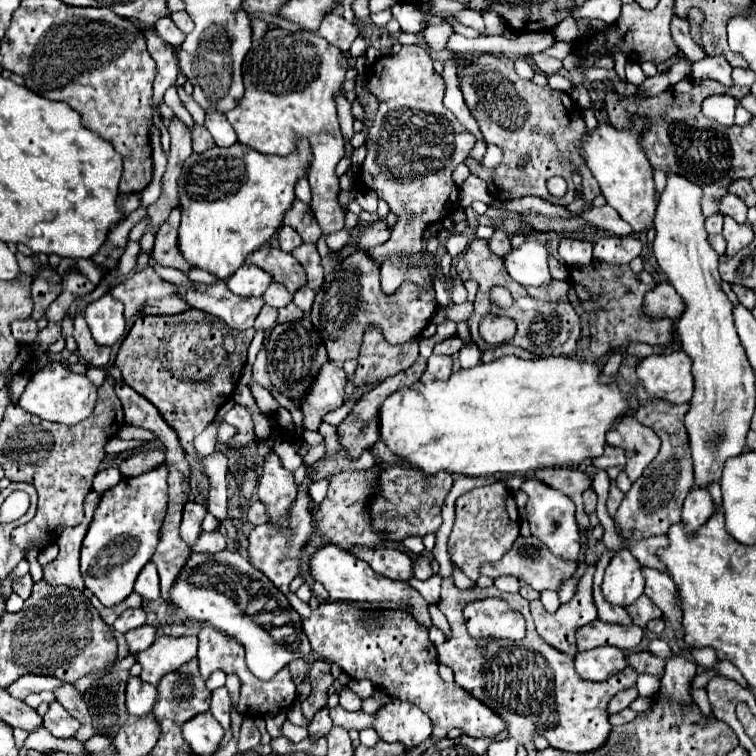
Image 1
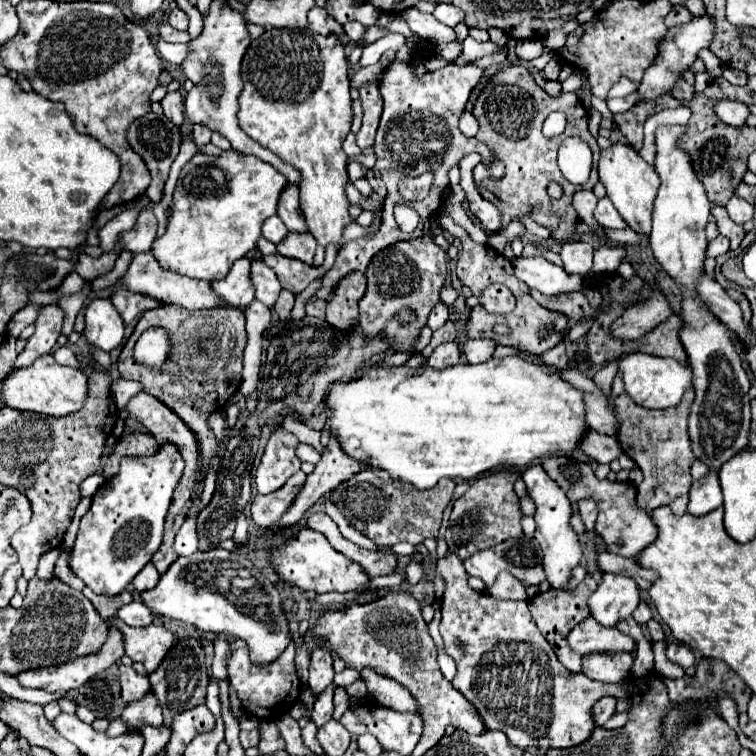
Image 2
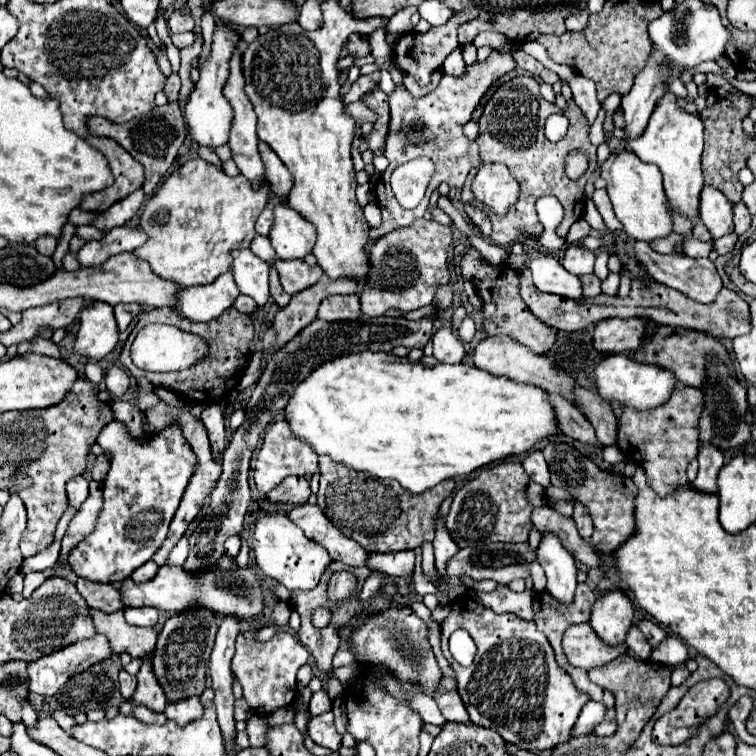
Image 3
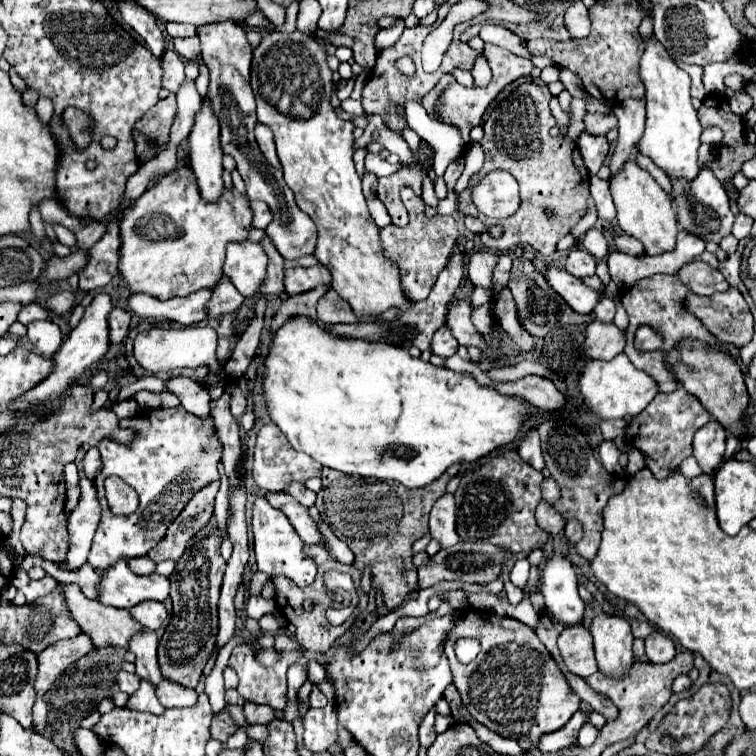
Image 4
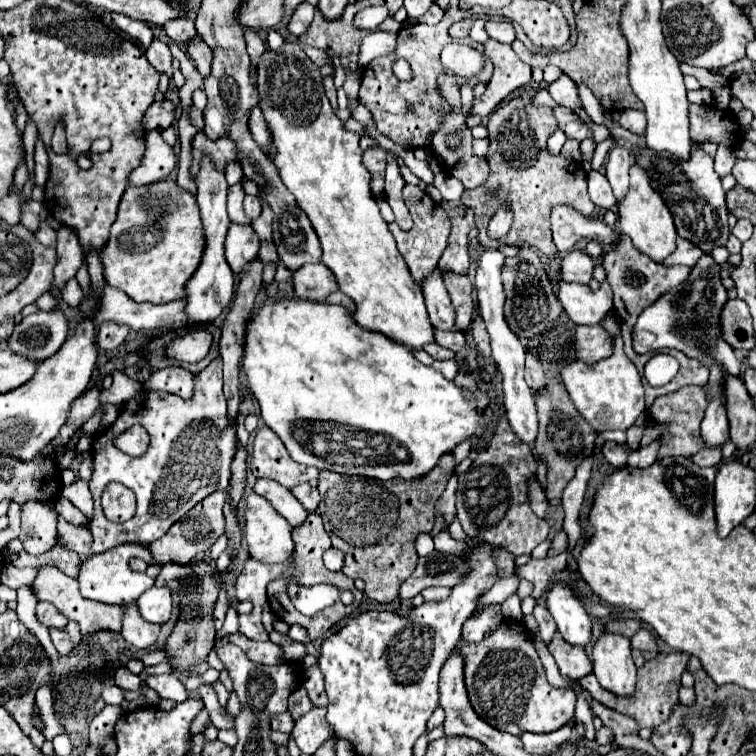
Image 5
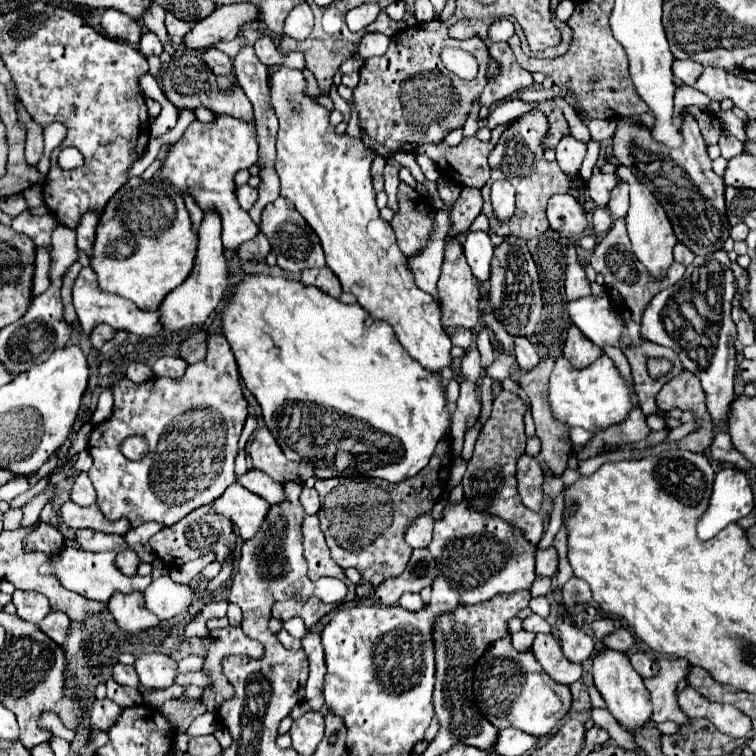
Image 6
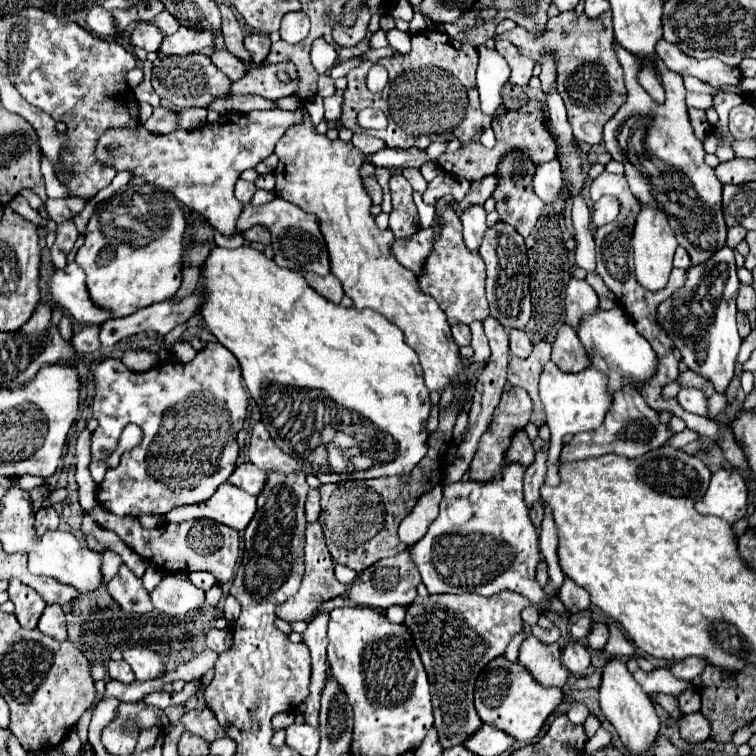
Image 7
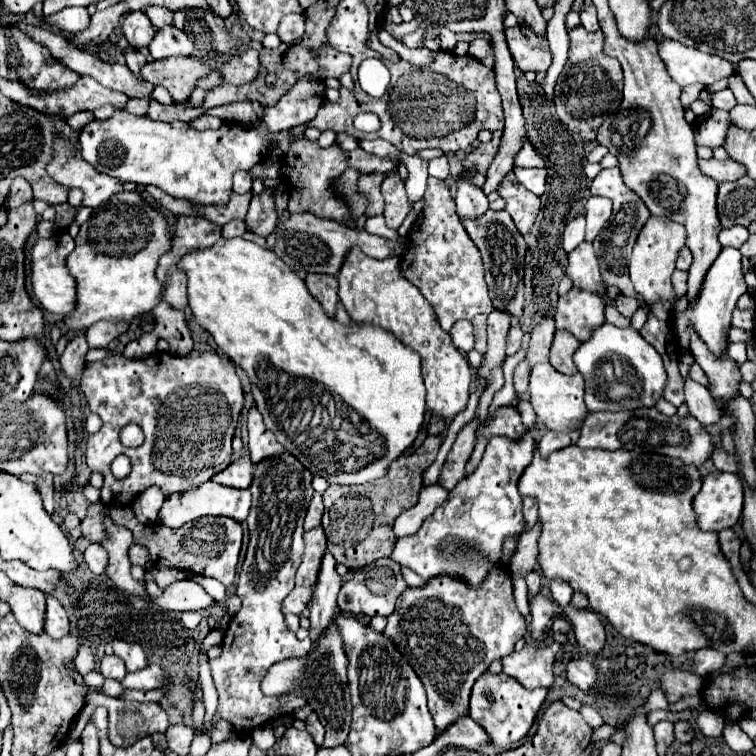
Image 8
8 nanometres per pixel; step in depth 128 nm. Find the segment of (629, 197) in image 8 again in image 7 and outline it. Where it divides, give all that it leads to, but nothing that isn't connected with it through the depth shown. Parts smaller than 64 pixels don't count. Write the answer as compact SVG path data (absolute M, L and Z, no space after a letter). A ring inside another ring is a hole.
M602 172L596 180L592 180L590 184L590 198L592 200L598 200L602 198L604 194L610 194L610 196L616 196L620 200L620 216L612 222L612 224L606 224L606 226L600 226L596 230L596 272L602 276L604 284L616 294L616 300L618 304L626 310L626 314L632 318L638 334L642 334L654 348L656 356L658 356L658 370L656 374L644 382L640 386L642 390L642 396L646 400L646 404L656 410L656 412L670 412L672 416L678 416L686 422L686 426L702 436L708 436L712 440L718 442L720 438L720 426L714 422L714 420L708 420L708 418L702 418L702 416L694 416L690 412L684 412L684 408L680 408L676 404L676 400L662 400L662 388L672 382L676 376L678 376L678 364L680 364L680 352L676 348L672 348L672 340L668 340L668 336L664 336L664 332L660 332L658 324L656 324L656 304L660 304L664 298L670 298L672 292L676 288L680 288L680 284L684 284L686 280L686 270L678 270L674 268L672 274L670 274L670 282L666 288L658 290L658 292L648 292L646 288L642 288L638 282L636 282L636 274L634 274L634 260L632 260L632 230L634 230L634 220L636 220L636 214L640 210L640 202L634 198L634 194L630 192L628 188L628 182L624 176L618 176L618 174L610 174L610 172Z

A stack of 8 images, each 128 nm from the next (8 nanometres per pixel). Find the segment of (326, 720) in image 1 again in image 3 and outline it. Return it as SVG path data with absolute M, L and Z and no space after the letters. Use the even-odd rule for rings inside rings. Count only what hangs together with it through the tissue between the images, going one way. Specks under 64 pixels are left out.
M320 690L316 694L312 694L312 700L310 700L310 716L318 716L318 714L324 714L332 710L332 700L328 696L326 690Z

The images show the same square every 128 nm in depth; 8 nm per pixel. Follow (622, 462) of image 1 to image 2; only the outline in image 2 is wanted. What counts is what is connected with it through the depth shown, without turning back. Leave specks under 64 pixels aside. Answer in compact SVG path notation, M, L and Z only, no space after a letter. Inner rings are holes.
M590 430L588 436L584 436L582 452L588 454L598 464L610 464L612 460L622 456L622 448L614 436L602 436L596 430Z

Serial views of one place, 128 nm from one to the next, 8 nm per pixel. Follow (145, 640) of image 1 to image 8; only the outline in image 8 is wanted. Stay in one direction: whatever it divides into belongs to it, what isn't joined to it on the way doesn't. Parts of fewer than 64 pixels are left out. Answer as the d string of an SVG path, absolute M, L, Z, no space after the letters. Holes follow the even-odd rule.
M48 596L44 632L54 640L60 640L62 636L68 634L68 616L66 616L62 604L54 596Z

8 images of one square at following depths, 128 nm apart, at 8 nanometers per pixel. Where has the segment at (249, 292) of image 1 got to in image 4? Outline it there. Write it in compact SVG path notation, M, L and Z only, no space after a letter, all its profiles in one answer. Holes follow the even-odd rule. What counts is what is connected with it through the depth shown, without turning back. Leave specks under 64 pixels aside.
M202 288L186 298L158 300L148 294L132 294L128 300L128 310L144 320L174 320L184 326L202 322L208 316L208 300L212 298L212 288Z

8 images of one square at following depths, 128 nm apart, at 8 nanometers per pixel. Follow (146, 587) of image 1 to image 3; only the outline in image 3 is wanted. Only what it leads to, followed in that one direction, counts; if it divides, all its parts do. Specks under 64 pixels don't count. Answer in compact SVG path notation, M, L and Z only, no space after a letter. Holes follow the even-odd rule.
M150 560L148 564L142 564L140 568L136 568L136 572L132 572L130 578L134 582L148 582L148 580L152 580L156 576L156 572L158 572L158 566L156 566L154 560Z

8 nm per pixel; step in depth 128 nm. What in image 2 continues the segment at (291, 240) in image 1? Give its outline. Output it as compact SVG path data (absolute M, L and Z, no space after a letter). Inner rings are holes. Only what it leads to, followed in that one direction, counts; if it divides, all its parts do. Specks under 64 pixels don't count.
M272 216L272 218L268 218L268 220L264 222L264 228L262 228L262 234L264 234L264 238L268 238L270 242L278 244L278 242L282 242L282 240L286 238L288 230L286 230L284 222L282 222L282 220L278 218L278 216Z

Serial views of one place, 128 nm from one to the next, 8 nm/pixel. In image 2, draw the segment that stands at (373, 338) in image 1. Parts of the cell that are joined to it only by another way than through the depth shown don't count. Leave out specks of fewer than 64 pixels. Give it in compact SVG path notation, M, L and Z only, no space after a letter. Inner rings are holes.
M432 234L410 242L398 242L394 248L384 248L384 252L378 252L378 256L372 258L366 276L368 292L364 294L364 300L360 300L360 328L364 338L372 340L382 334L392 352L406 352L412 356L416 352L414 344L420 330L426 326L430 310L440 302L440 288L446 278L444 250L432 242ZM400 308L412 308L418 314L418 320L402 326L396 320L396 312Z

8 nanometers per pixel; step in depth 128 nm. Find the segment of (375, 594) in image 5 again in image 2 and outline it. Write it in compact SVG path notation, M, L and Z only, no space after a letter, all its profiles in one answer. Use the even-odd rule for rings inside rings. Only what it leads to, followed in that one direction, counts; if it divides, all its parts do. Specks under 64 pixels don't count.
M366 468L364 472L358 472L356 476L340 484L334 492L330 492L330 500L336 506L346 506L344 514L356 530L364 532L378 546L388 548L398 542L420 544L426 538L436 538L454 486L454 480L440 480L436 488L420 492L408 482L394 480L386 470Z

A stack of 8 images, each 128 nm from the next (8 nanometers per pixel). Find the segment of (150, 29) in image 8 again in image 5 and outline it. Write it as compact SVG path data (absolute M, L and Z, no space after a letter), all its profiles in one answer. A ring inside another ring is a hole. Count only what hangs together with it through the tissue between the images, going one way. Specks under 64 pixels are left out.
M154 40L146 54L148 54L148 60L152 62L152 66L160 74L166 74L168 78L172 78L172 54L170 54L170 48L166 42Z

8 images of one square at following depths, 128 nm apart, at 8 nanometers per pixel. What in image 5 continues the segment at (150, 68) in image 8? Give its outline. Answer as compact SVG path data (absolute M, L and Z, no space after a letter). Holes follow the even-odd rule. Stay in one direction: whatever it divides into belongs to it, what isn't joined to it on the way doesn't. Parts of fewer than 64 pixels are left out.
M258 106L252 110L252 116L250 116L250 132L252 132L252 138L256 140L256 144L268 154L272 148L272 134L270 134L270 128Z

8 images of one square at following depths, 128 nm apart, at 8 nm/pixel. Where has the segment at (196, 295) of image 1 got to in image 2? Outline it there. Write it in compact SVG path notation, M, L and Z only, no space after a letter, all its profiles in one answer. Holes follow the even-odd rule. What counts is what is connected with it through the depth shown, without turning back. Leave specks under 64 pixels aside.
M150 252L136 254L132 264L130 264L130 270L126 272L126 276L122 280L118 280L112 288L108 288L108 292L114 294L120 288L128 288L132 292L144 292L148 296L154 296L154 298L166 302L166 304L176 304L176 306L182 306L186 310L230 306L230 304L224 304L224 300L220 300L220 296L216 296L216 292L212 290L212 282L208 282L208 280L192 280L188 276L180 276L176 272L162 270L160 264L156 262L156 258Z

